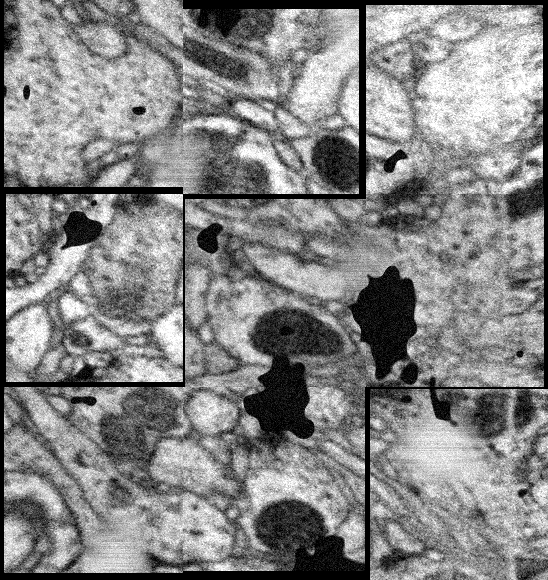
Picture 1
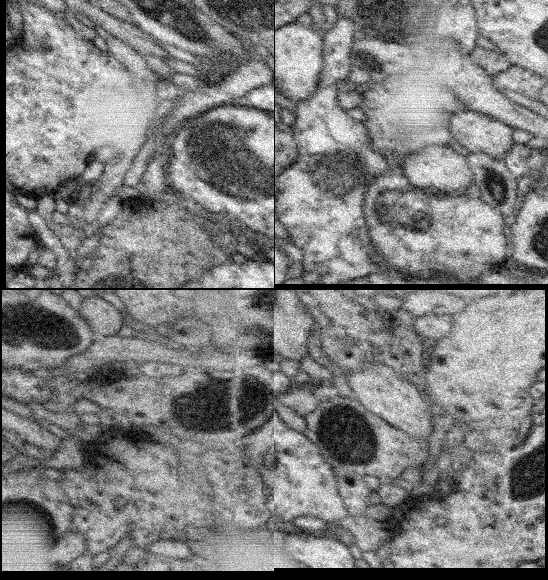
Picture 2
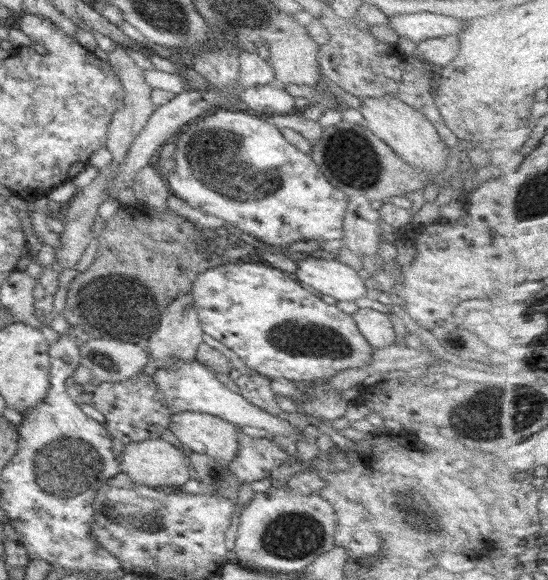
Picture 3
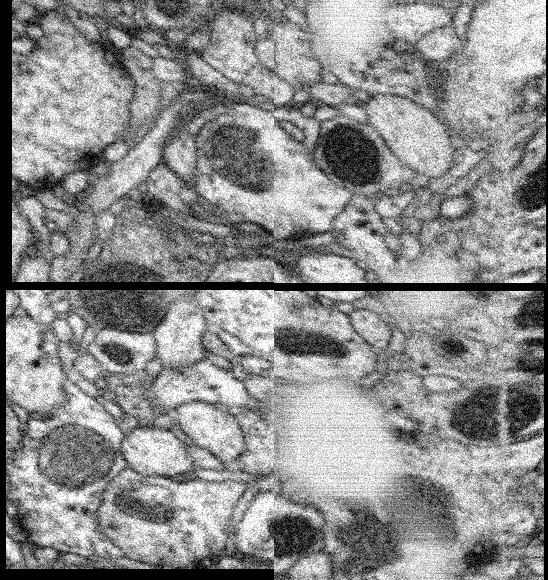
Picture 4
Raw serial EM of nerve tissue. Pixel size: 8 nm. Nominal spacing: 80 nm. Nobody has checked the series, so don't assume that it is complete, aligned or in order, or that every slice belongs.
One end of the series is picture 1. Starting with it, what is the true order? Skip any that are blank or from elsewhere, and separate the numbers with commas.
1, 2, 3, 4

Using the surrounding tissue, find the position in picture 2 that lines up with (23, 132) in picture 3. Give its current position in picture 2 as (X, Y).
(29, 129)

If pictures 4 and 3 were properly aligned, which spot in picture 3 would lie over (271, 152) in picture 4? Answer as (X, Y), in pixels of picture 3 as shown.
(260, 161)

